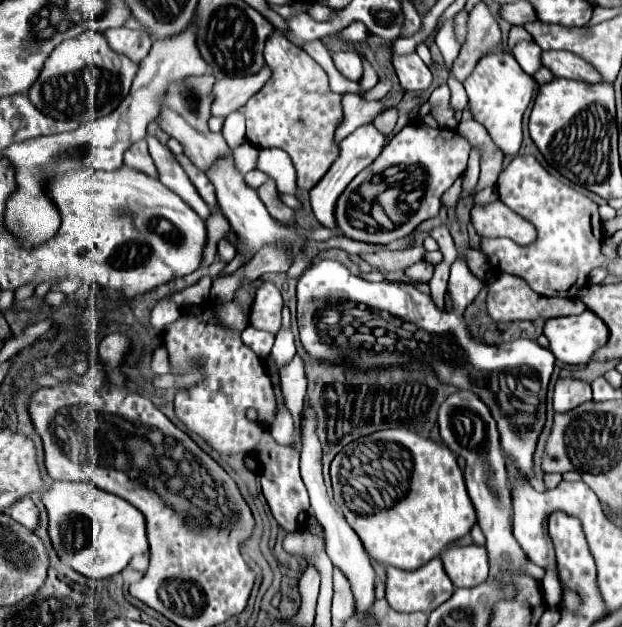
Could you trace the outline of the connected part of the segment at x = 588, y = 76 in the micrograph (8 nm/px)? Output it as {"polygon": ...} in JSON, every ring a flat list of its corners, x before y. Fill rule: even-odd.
{"polygon":[[543,51,541,61,545,67,553,71,555,77,565,77,565,79,577,79,585,83,601,83,601,73,589,65,583,57,577,57,575,53,569,51]]}

